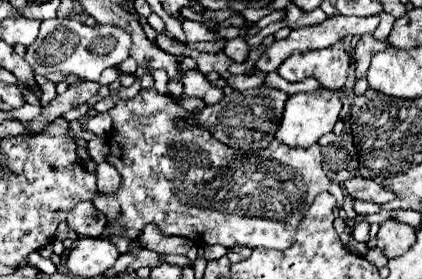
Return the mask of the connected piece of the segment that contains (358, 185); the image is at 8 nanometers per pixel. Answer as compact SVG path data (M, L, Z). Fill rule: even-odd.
M361 176L351 178L347 182L343 182L343 188L349 196L357 198L357 200L367 200L367 202L375 202L375 204L387 204L395 198L395 192L383 188L381 184L377 184L375 180L365 180Z

